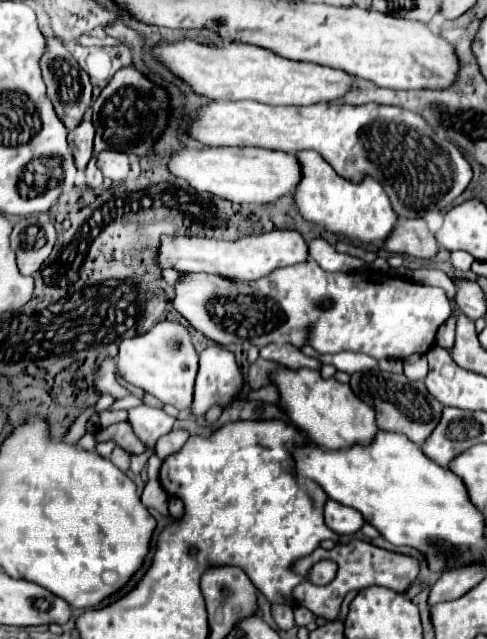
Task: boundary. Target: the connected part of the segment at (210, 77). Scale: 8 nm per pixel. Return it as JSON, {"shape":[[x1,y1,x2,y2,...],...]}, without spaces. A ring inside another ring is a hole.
{"shape":[[177,41,161,43,155,53,173,71,173,75,189,83,195,93,215,101,251,99,265,105,303,107,339,101,355,87,355,77,349,73,341,73,317,63,291,61,257,45,203,45,197,41]]}

